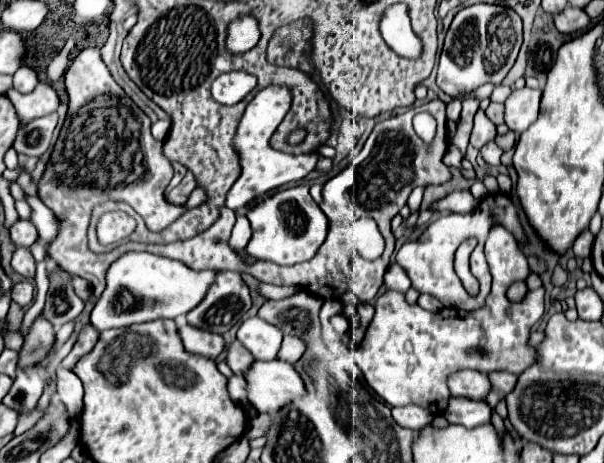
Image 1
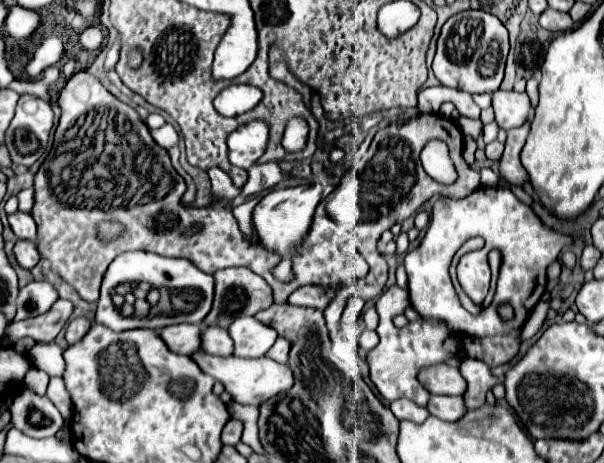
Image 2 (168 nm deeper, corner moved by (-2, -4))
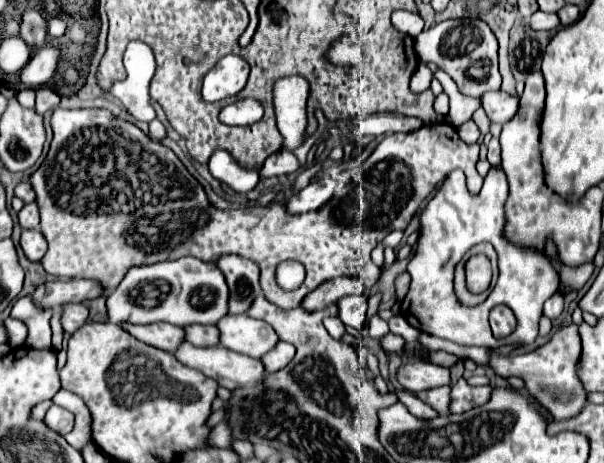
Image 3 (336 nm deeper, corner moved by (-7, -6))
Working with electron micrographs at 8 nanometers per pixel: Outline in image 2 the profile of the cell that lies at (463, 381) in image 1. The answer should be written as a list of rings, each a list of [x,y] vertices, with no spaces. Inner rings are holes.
[[[435,364],[429,368],[421,368],[417,378],[431,394],[461,396],[463,388],[467,388],[463,376],[459,376],[459,370],[447,364]]]

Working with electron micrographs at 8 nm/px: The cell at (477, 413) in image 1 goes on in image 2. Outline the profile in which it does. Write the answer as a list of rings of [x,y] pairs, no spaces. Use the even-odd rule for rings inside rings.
[[[431,396],[427,402],[427,410],[431,412],[431,416],[447,422],[459,420],[459,416],[463,416],[465,412],[461,396]]]

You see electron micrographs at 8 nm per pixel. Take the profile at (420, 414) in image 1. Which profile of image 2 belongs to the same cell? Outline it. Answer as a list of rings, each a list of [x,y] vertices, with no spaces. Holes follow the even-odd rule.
[[[401,398],[401,400],[393,400],[391,402],[391,410],[393,410],[393,414],[399,418],[399,420],[411,420],[411,422],[423,422],[427,416],[429,416],[429,412],[425,410],[425,408],[421,408],[421,406],[417,406],[415,402],[411,402],[411,400],[407,400],[407,398]]]

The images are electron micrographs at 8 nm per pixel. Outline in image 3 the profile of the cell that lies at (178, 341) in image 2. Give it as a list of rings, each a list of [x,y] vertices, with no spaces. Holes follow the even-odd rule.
[[[164,322],[148,324],[148,326],[134,326],[134,324],[120,324],[120,326],[132,336],[136,336],[138,340],[150,346],[156,346],[160,350],[166,350],[166,352],[172,352],[176,350],[176,346],[180,346],[180,342],[186,342],[184,328],[164,324]]]

